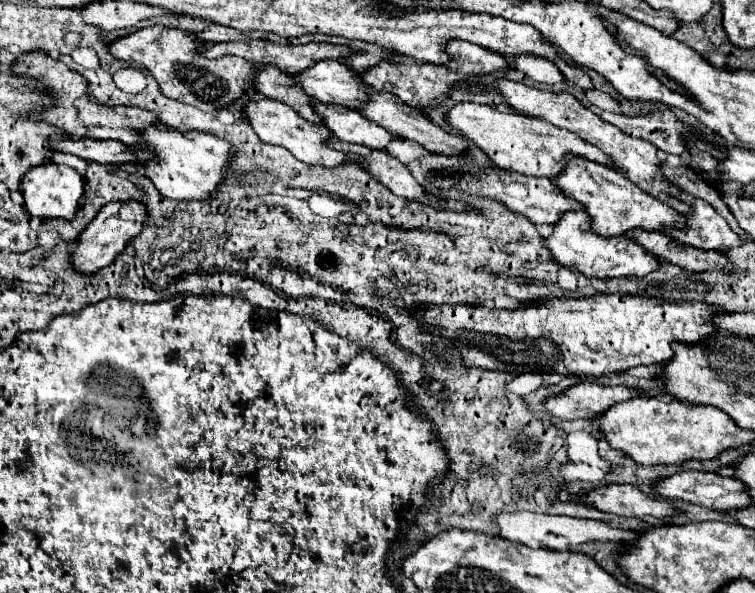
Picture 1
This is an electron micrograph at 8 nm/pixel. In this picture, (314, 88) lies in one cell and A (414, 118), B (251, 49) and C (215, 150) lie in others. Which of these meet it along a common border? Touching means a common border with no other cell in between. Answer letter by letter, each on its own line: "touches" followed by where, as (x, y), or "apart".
A: touches (365, 100)
B: touches (316, 63)
C: apart

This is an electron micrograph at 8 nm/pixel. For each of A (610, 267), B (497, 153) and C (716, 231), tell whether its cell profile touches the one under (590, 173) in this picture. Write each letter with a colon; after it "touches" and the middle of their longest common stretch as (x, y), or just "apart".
A: touches (597, 232)
B: touches (582, 158)
C: touches (677, 227)

